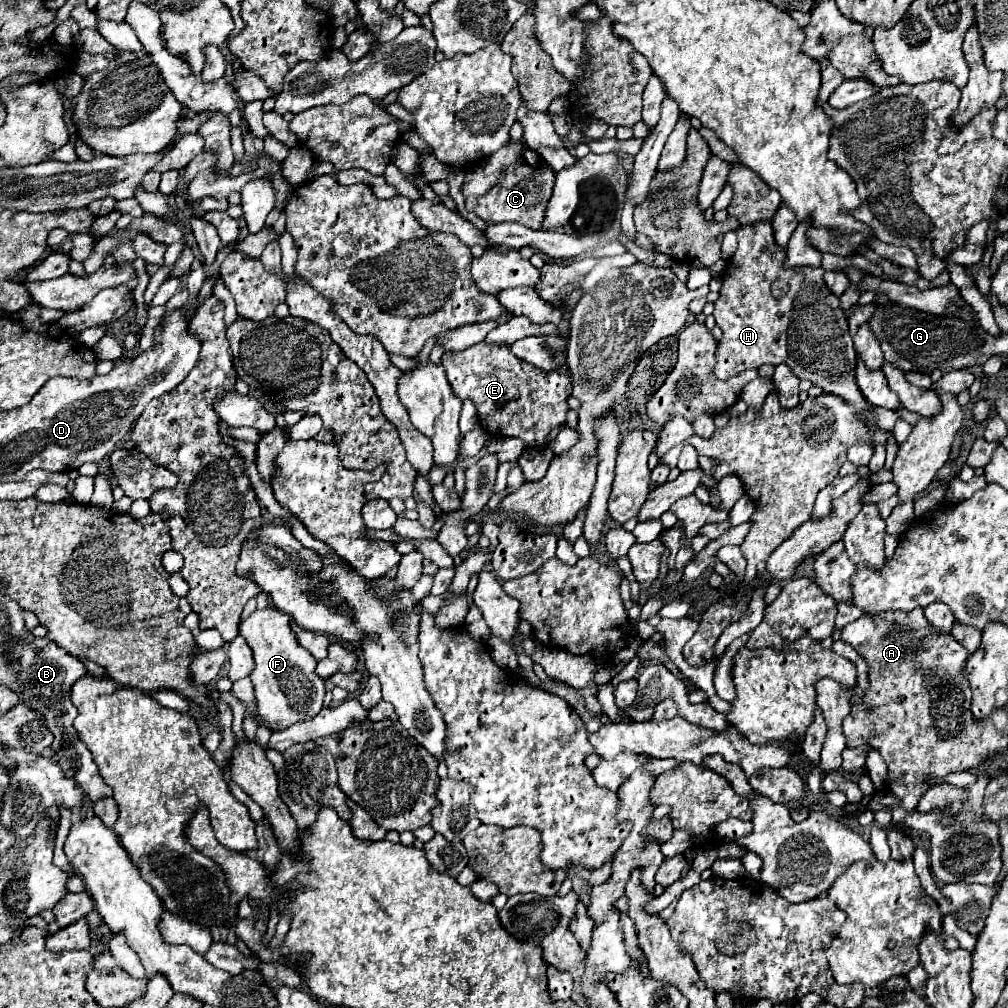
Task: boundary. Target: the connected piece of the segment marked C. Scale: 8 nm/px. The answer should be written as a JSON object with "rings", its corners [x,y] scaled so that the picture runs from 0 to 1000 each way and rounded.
{"rings":[[[523,162],[505,166],[503,174],[481,193],[465,195],[461,199],[461,207],[467,207],[479,218],[513,219],[515,223],[535,227],[535,219],[539,219],[539,203],[543,203],[543,199],[547,195],[549,182],[551,182],[551,172],[545,166],[529,168]]]}

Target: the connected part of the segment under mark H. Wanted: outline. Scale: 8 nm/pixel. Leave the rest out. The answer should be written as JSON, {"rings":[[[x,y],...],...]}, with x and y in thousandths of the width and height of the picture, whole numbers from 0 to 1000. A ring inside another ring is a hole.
{"rings":[[[745,223],[745,227],[733,227],[731,229],[731,235],[733,235],[733,243],[731,243],[731,249],[729,253],[723,257],[721,265],[719,265],[719,271],[717,271],[717,285],[713,289],[713,299],[709,301],[709,309],[707,309],[707,314],[711,318],[711,322],[717,326],[717,334],[713,338],[713,344],[711,344],[711,362],[709,362],[709,374],[713,376],[723,376],[727,372],[733,372],[735,368],[741,368],[741,366],[753,366],[757,362],[783,362],[785,368],[793,374],[793,376],[803,376],[809,384],[814,384],[816,390],[822,390],[822,392],[830,392],[830,394],[836,394],[838,400],[842,400],[846,404],[846,410],[856,414],[856,412],[862,412],[866,408],[864,400],[856,394],[856,390],[852,388],[850,384],[850,378],[848,378],[848,362],[850,362],[850,350],[846,346],[846,338],[844,338],[844,332],[842,332],[842,324],[840,324],[840,314],[838,314],[838,309],[832,305],[832,297],[820,287],[818,279],[816,279],[816,267],[777,267],[777,247],[773,247],[769,243],[769,237],[767,237],[767,227],[765,223]]]}

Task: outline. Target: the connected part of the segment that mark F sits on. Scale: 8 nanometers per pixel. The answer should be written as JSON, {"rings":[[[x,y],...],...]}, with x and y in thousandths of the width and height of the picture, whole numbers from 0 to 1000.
{"rings":[[[273,602],[255,604],[237,620],[237,630],[241,630],[245,640],[251,644],[253,664],[247,672],[253,684],[257,715],[269,725],[281,725],[299,713],[313,711],[320,701],[322,676],[313,670],[314,656],[295,638],[295,632],[287,620],[287,612],[277,608]]]}

